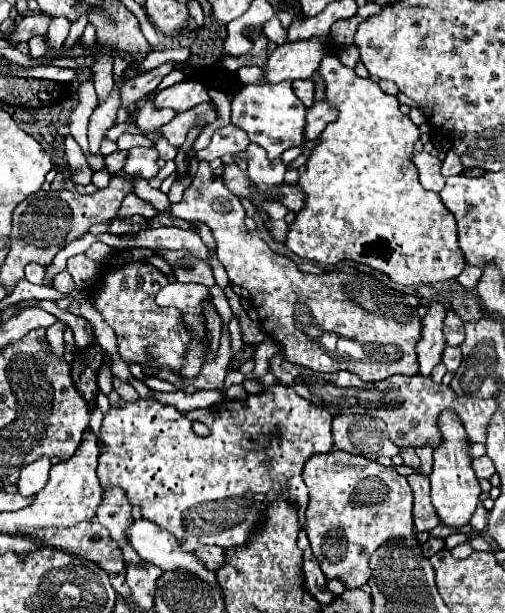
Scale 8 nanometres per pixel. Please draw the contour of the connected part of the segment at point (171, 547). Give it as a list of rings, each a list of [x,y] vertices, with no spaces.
[[[145,518],[135,520],[129,528],[129,542],[143,560],[159,566],[161,570],[183,570],[199,576],[215,590],[221,590],[215,572],[209,570],[195,552],[183,550],[171,532],[155,526],[153,522],[147,522]]]

